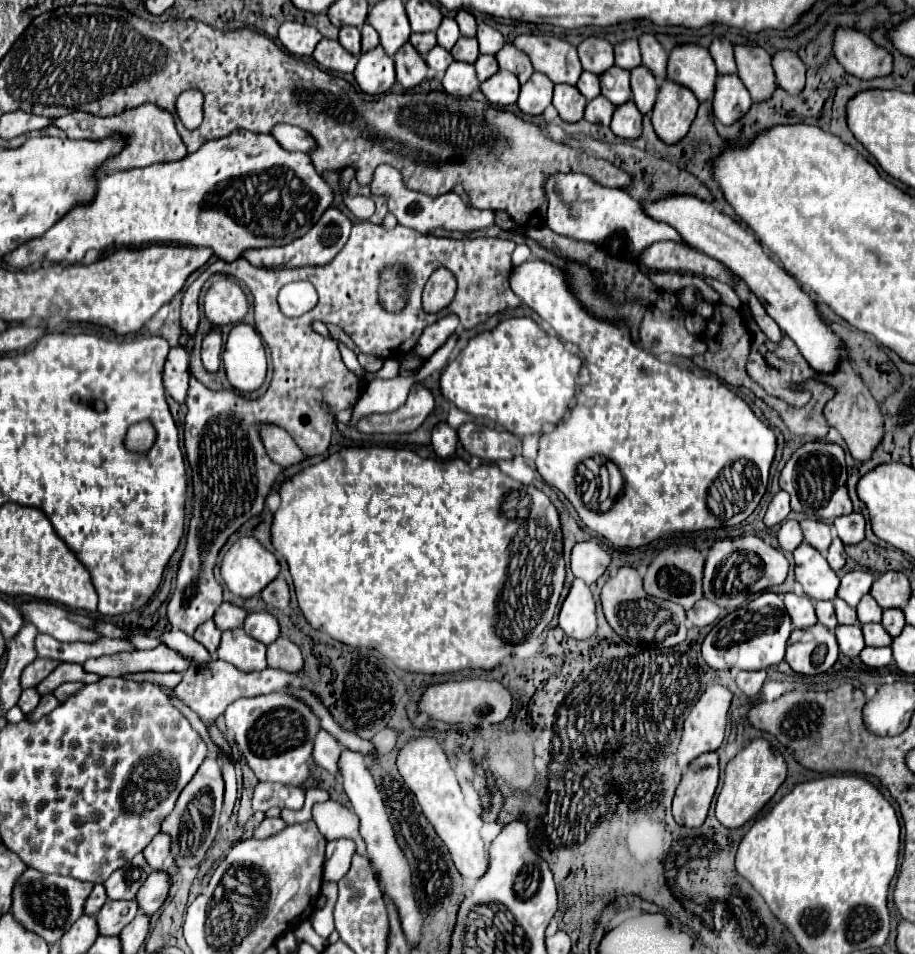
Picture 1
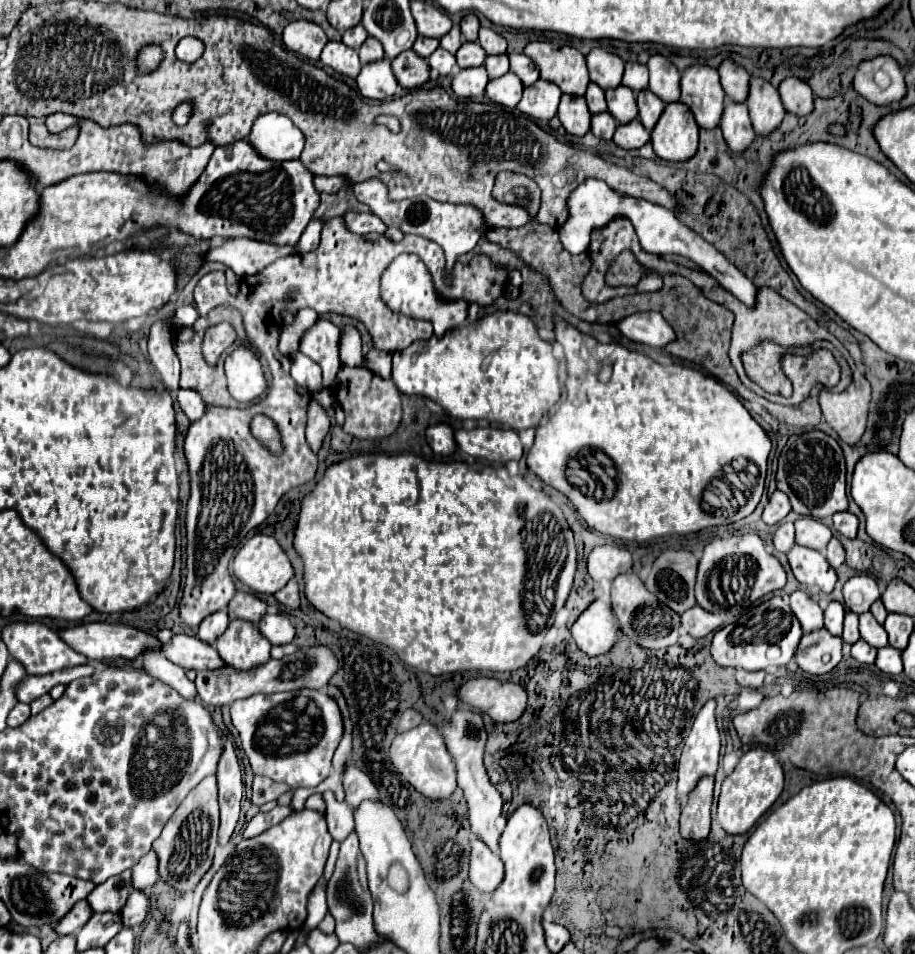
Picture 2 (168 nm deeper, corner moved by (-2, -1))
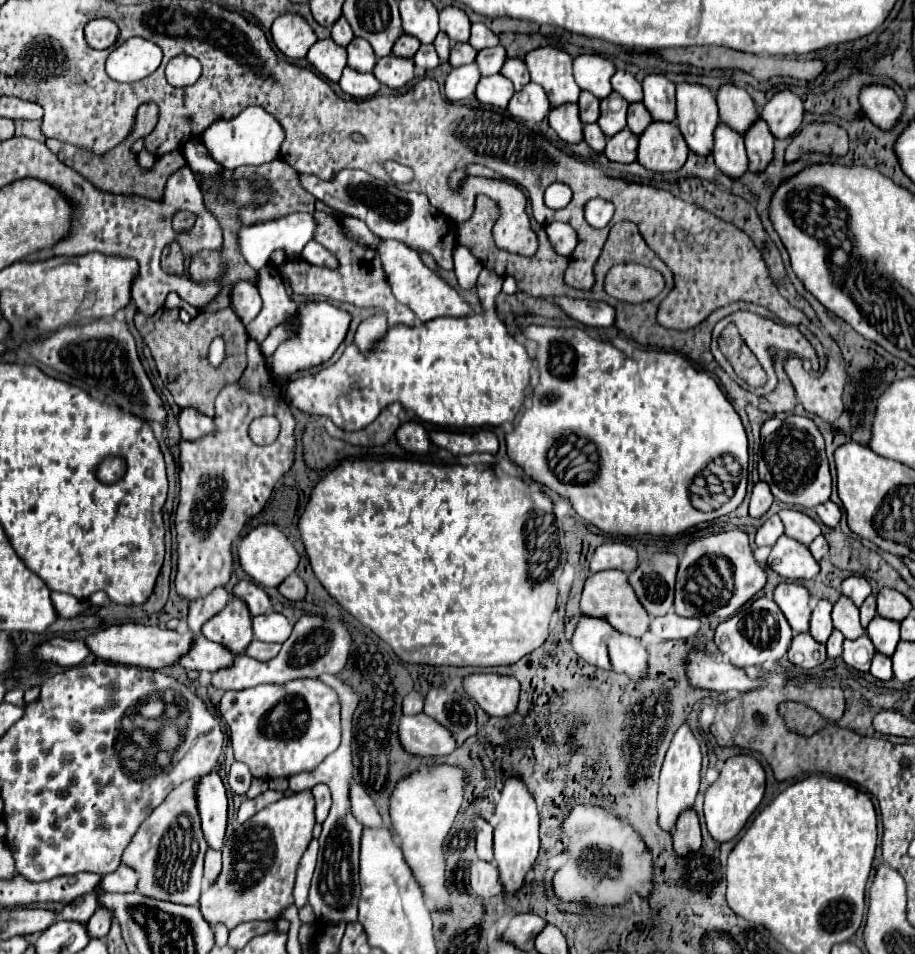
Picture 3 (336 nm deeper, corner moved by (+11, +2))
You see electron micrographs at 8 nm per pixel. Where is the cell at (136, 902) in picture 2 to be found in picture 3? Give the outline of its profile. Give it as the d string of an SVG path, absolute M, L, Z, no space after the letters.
M97 909L87 923L89 937L105 937L111 929L111 921L113 921L113 915L109 913L109 909Z

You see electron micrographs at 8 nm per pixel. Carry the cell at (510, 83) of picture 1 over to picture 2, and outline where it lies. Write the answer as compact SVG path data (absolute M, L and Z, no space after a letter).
M508 72L506 76L500 76L500 78L488 82L486 96L496 104L514 108L522 98L522 90L524 90L524 86L522 86L520 78L512 72Z

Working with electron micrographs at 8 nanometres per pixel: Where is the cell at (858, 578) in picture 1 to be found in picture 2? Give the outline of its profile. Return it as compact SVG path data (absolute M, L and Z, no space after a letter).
M868 574L852 576L844 584L844 604L848 610L852 610L856 614L870 610L870 604L874 604L878 598L880 598L878 584Z

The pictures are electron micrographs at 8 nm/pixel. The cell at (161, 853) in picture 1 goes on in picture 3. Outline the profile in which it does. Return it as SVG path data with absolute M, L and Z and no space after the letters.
M119 865L113 873L101 879L101 887L107 893L131 893L137 889L137 873L129 865Z

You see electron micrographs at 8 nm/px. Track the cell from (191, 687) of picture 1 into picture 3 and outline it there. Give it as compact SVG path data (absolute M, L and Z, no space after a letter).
M303 615L295 623L291 637L283 643L277 657L269 661L257 661L253 657L247 657L245 653L237 655L233 665L211 673L211 685L221 691L241 691L241 689L249 689L261 683L283 685L293 679L305 679L305 677L317 679L321 673L339 673L347 661L349 647L351 647L351 635L339 619Z

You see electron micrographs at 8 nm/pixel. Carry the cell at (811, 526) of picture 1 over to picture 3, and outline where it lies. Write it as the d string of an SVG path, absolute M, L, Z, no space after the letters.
M783 509L783 511L779 511L779 517L785 525L785 535L803 545L809 545L817 535L821 535L821 527L801 511Z

